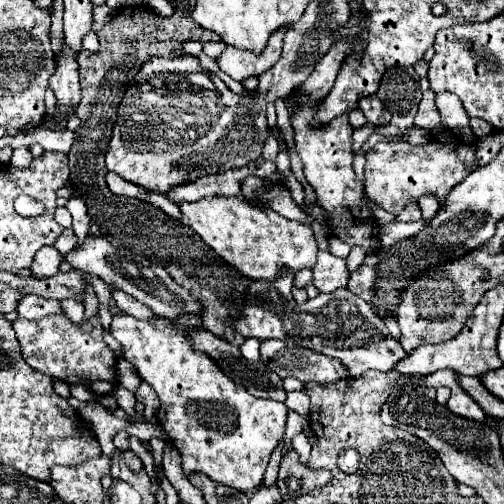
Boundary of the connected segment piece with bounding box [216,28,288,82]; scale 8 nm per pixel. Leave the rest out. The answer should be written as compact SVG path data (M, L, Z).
M280 28L280 32L274 32L270 36L264 52L260 52L260 54L244 52L244 50L228 46L216 62L222 72L226 72L230 78L234 78L238 82L242 82L250 76L260 76L262 72L266 72L280 60L286 32L288 32L288 28Z

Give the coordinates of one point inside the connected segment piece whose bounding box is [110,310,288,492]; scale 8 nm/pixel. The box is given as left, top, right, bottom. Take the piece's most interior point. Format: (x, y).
(221, 430)

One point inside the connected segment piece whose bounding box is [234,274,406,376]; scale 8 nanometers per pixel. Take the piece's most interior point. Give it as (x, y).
(341, 325)

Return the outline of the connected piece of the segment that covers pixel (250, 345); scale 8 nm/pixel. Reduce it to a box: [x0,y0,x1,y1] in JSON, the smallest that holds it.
[240,340,260,360]

